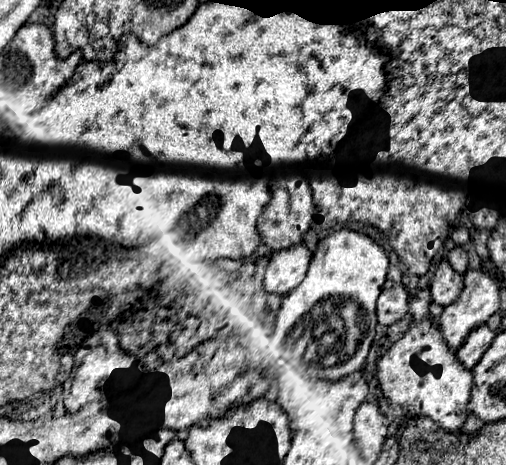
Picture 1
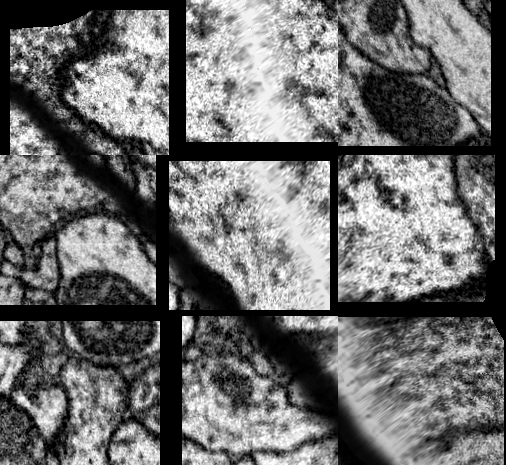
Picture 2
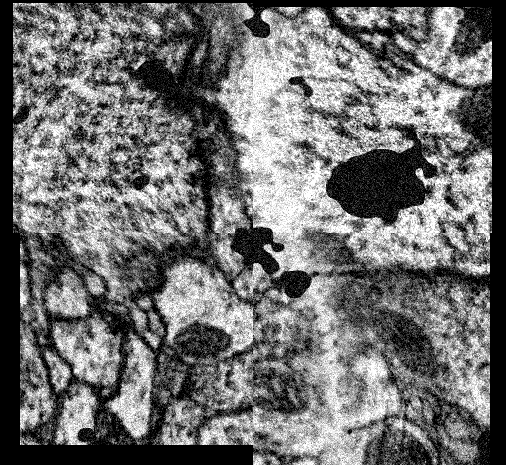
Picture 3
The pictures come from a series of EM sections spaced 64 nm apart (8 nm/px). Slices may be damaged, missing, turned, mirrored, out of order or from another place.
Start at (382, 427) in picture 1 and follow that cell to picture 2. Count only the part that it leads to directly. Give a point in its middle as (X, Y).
(49, 405)

